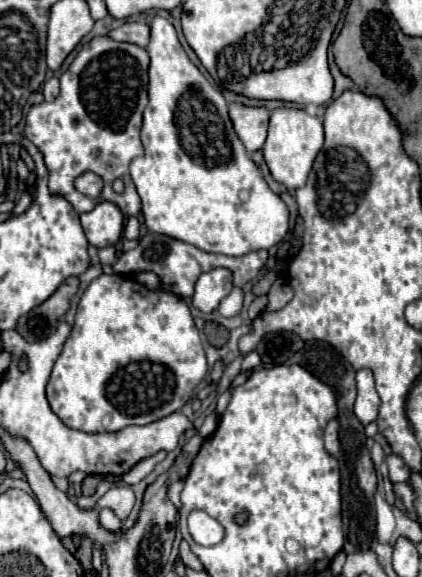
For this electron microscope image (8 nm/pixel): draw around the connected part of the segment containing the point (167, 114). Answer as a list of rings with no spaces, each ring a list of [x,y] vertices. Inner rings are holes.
[[[162,16],[150,24],[150,102],[144,110],[142,144],[144,156],[132,160],[130,174],[142,200],[146,228],[150,232],[166,234],[182,242],[194,244],[204,252],[226,256],[242,256],[254,250],[276,246],[290,228],[290,212],[286,202],[270,190],[260,168],[254,164],[238,134],[234,132],[228,102],[218,88],[192,64],[178,40],[176,28]]]

